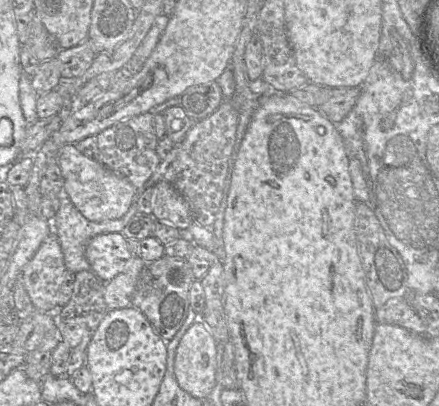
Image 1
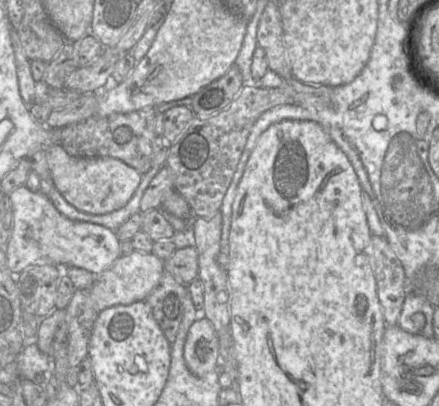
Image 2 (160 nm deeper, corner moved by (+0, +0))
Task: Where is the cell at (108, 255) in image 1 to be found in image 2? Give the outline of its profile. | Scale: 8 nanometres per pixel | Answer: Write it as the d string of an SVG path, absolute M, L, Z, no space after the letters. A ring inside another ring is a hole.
M25 185L9 193L13 214L13 228L5 247L7 265L14 275L20 274L34 264L53 264L58 267L73 266L99 275L109 268L121 256L121 242L113 231L100 224L71 220L61 214L52 201L40 191L33 192Z

